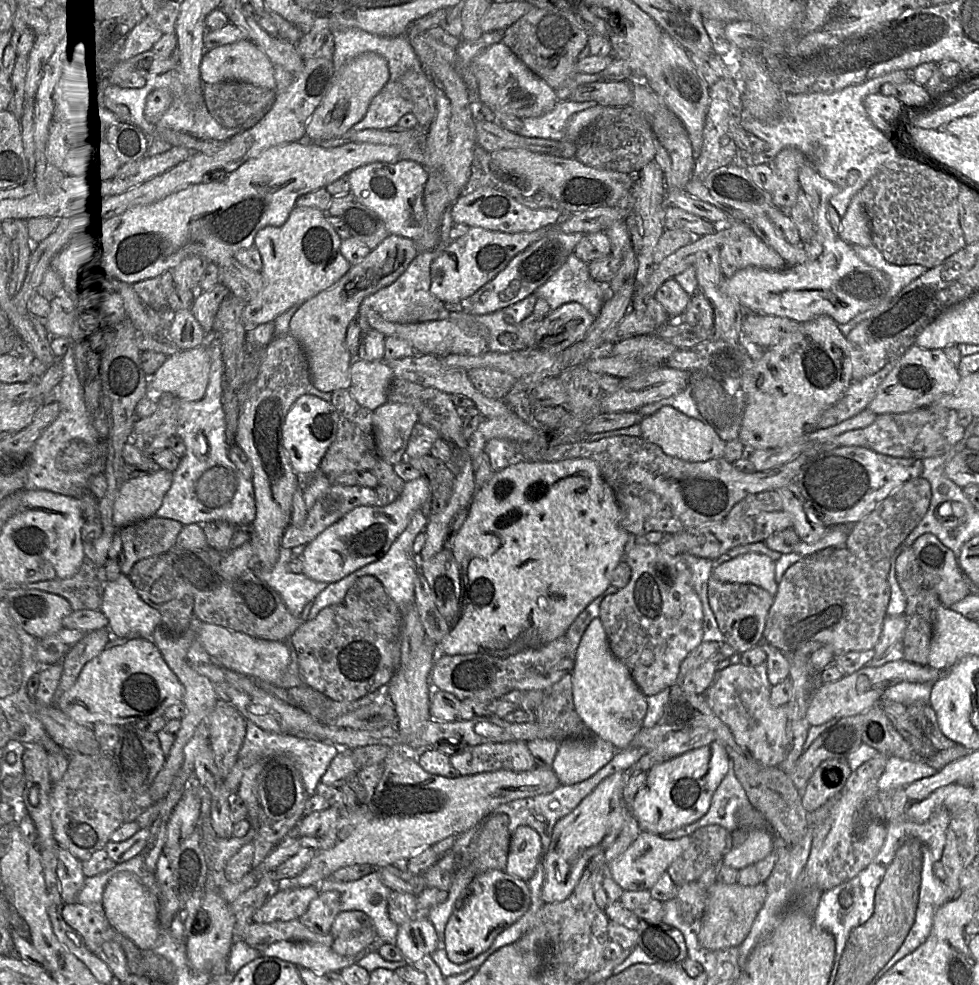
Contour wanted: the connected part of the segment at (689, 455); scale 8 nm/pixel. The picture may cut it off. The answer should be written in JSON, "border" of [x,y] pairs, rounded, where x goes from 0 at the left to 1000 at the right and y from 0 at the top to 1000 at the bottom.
{"border":[[[677,412],[666,421],[658,423],[653,431],[656,444],[672,452],[683,463],[704,469],[739,465],[742,449],[725,432],[700,421],[686,412]]]}

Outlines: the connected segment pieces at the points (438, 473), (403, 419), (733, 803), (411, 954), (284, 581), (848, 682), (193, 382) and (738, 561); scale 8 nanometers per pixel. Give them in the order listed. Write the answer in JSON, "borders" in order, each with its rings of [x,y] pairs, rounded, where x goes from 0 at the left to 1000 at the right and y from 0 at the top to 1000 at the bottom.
{"borders":[[[[440,462],[419,465],[417,470],[428,477],[430,484],[434,484],[437,488],[437,506],[430,519],[438,527],[456,515],[466,483],[451,467]]],[[[394,408],[381,417],[380,432],[386,462],[404,472],[414,466],[417,448],[427,420],[422,413]]],[[[745,771],[744,783],[729,804],[723,823],[712,834],[673,849],[681,853],[694,852],[727,837],[735,838],[745,845],[749,845],[753,841],[753,822],[757,817],[766,816]]],[[[436,931],[407,940],[403,960],[418,978],[440,970],[447,962],[447,951]]],[[[287,556],[284,568],[276,578],[263,578],[264,585],[281,598],[288,607],[295,621],[300,625],[305,625],[309,617],[330,600],[336,592],[317,588],[311,582],[301,583],[294,579],[294,571],[298,566],[298,558]]],[[[924,670],[908,672],[898,677],[884,676],[870,684],[861,686],[856,691],[840,694],[825,717],[823,730],[827,737],[836,737],[851,729],[879,725],[896,716],[908,697],[919,692],[954,693],[968,680],[958,680],[949,675],[934,674]]],[[[217,335],[209,340],[204,351],[172,362],[165,373],[152,383],[150,402],[160,405],[162,401],[173,399],[191,407],[206,405],[213,387],[215,340],[222,343]]],[[[762,561],[748,566],[730,576],[727,586],[740,592],[769,593],[789,605],[795,599],[795,592],[792,589],[792,571],[784,564],[774,561]]]]}

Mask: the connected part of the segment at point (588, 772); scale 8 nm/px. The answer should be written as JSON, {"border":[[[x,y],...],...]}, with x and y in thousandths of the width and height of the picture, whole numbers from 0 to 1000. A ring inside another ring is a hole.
{"border":[[[608,746],[599,750],[577,750],[572,753],[564,781],[572,796],[587,796],[604,789],[629,763],[623,753]]]}

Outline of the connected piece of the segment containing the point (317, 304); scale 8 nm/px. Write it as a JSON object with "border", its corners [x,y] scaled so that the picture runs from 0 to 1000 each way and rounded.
{"border":[[[398,238],[384,252],[378,254],[376,259],[368,266],[360,269],[354,277],[337,292],[304,311],[295,329],[295,339],[307,349],[313,358],[317,388],[322,394],[330,398],[340,398],[345,395],[356,394],[356,376],[360,369],[360,361],[353,352],[352,346],[358,328],[365,323],[370,306],[377,299],[402,287],[416,274],[419,267],[427,258],[428,252],[423,244]]]}

